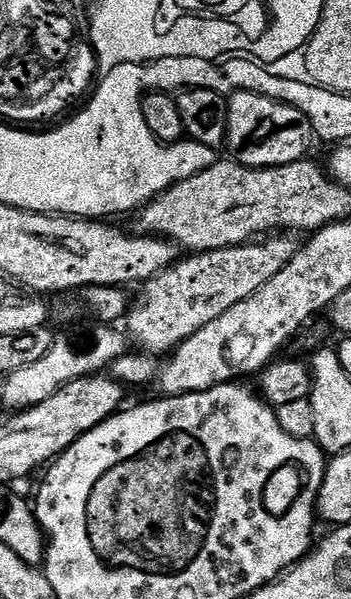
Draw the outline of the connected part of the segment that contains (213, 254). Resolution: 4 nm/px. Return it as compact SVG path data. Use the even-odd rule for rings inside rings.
M270 236L263 246L247 244L229 246L219 250L203 250L191 253L186 259L175 261L174 265L162 270L144 283L142 296L128 314L131 339L139 342L145 353L166 356L177 350L180 343L188 340L200 328L212 324L228 308L248 300L276 272L280 272L292 261L300 249L290 236ZM163 354L163 355L162 355Z

